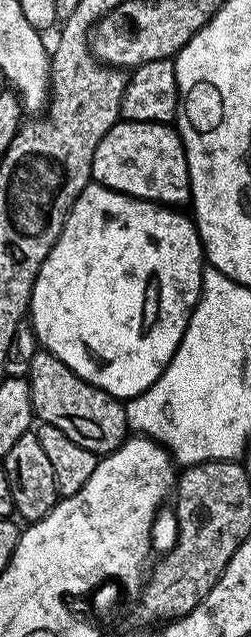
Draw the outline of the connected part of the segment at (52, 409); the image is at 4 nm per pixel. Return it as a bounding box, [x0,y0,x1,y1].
[25,349,129,457]

